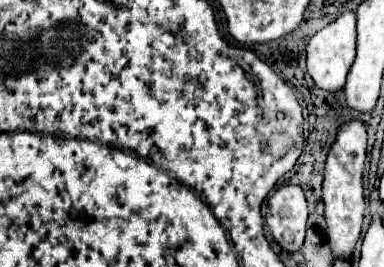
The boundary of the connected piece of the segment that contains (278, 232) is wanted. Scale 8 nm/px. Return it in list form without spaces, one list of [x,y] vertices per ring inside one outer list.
[[[282,185],[268,199],[266,225],[274,241],[284,251],[298,251],[306,235],[308,205],[304,203],[304,193],[298,185]]]

